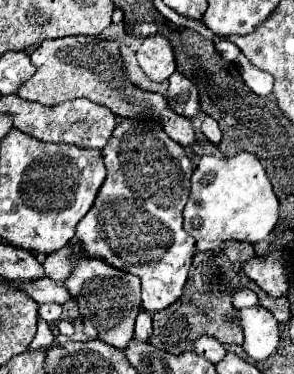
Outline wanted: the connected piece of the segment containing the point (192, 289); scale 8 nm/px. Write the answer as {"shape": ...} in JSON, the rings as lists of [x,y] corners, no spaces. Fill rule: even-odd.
{"shape":[[[225,242],[215,252],[197,252],[193,258],[193,266],[189,270],[189,280],[185,284],[183,296],[169,308],[153,314],[153,334],[149,342],[155,348],[169,354],[185,352],[191,346],[191,342],[195,342],[199,336],[213,336],[221,344],[241,346],[243,332],[239,326],[225,320],[225,314],[229,316],[233,312],[233,304],[231,304],[233,290],[239,290],[239,288],[259,290],[259,286],[255,286],[255,282],[243,276],[241,272],[241,266],[245,264],[245,260],[253,256],[255,256],[255,250],[249,242],[241,242],[241,244]]]}

